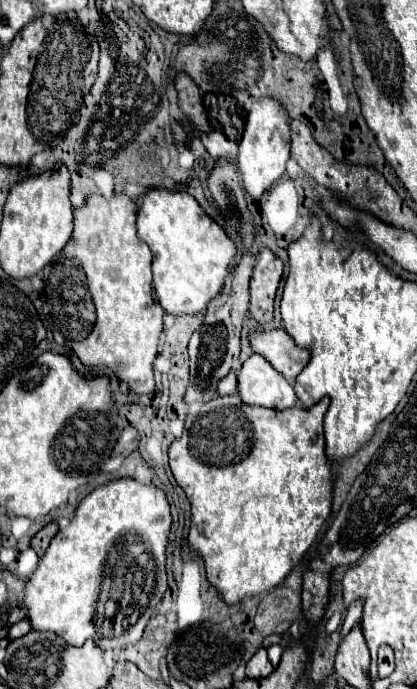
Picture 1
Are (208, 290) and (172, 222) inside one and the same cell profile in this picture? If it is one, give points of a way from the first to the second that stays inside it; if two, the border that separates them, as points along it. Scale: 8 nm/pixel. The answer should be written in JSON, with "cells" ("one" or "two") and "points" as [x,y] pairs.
{"cells":"one","points":[[178,239]]}

